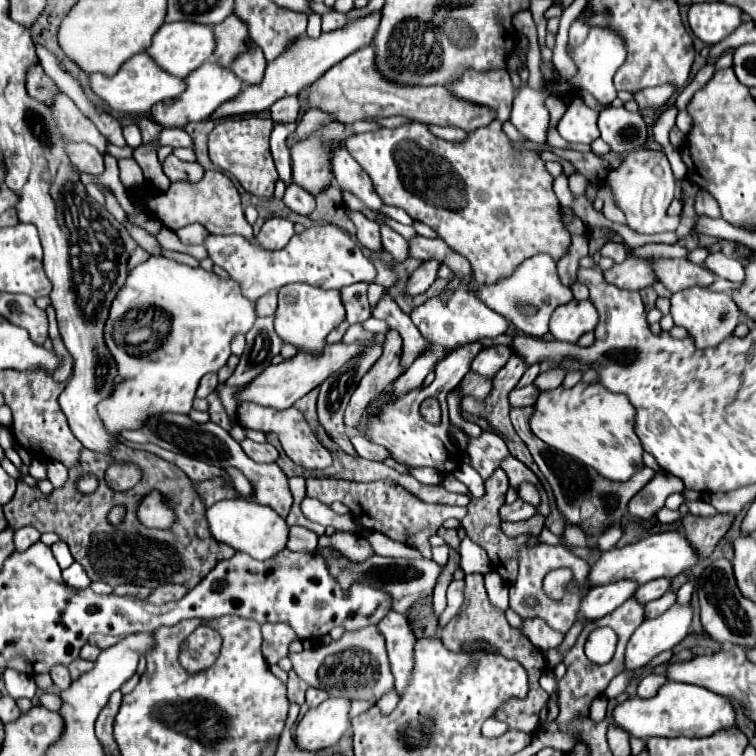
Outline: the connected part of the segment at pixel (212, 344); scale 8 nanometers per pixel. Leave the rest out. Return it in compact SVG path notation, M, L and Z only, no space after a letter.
M150 257L148 261L144 261L138 267L134 267L130 271L124 287L116 293L116 299L110 305L110 315L108 315L106 325L104 325L104 343L106 343L108 351L112 353L112 357L116 361L118 375L122 377L122 383L114 387L114 391L110 393L110 397L106 397L106 399L102 399L98 403L98 415L100 415L106 431L110 435L118 435L124 429L142 429L146 425L146 421L150 417L156 417L156 415L164 415L164 413L188 413L192 409L192 401L194 401L194 395L196 395L196 389L198 389L198 383L200 383L202 375L212 373L212 371L218 371L220 367L226 365L226 361L230 357L230 341L232 341L232 337L236 333L246 333L254 325L254 321L256 321L254 303L248 301L246 297L242 297L240 285L236 281L232 281L232 279L220 279L218 275L204 271L202 267L196 267L194 269L194 267L182 265L182 263L172 261L172 259L166 259L166 257Z

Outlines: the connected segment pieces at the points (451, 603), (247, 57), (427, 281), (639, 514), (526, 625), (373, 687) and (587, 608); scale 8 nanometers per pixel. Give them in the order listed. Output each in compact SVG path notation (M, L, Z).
M452 581L448 585L448 605L446 605L444 613L438 617L438 629L444 629L446 623L458 613L460 605L462 605L462 589L464 589L464 581Z
M248 43L248 51L240 53L240 55L232 61L230 71L232 71L234 75L238 75L245 84L256 85L262 80L266 65L267 62L266 59L264 59L262 49L260 49L256 43Z
M430 259L430 261L424 261L410 277L408 277L408 283L406 283L406 295L410 297L416 297L420 293L424 293L436 279L436 271L438 271L440 263Z
M656 473L654 479L642 487L630 501L628 511L632 517L640 521L650 521L656 517L656 513L664 507L664 501L670 493L680 493L684 489L684 483L668 473Z
M532 617L532 619L522 619L520 625L520 633L524 633L526 637L530 637L530 643L534 643L538 649L548 651L554 649L562 643L564 635L556 629L552 629L546 621L542 621L540 617Z
M376 627L358 629L354 633L344 633L340 639L326 647L316 647L302 653L290 653L292 669L310 687L332 691L332 697L346 697L350 701L364 699L376 703L382 695L394 689L394 677L390 671L384 637Z
M616 581L590 589L580 601L578 617L582 617L584 621L596 621L612 613L634 595L636 587L638 587L636 581Z

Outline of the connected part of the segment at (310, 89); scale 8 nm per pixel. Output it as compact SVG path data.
M364 47L352 53L350 57L342 59L334 67L330 67L318 81L302 89L298 97L304 99L310 107L336 115L336 119L340 119L346 125L352 125L354 121L360 121L364 117L404 115L420 123L456 125L464 131L474 131L482 125L488 125L492 119L496 119L494 109L460 99L448 87L402 87L402 85L394 85L386 81L374 65L372 47Z

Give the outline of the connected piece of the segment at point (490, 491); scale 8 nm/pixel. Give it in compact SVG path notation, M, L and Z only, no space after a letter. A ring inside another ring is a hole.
M496 469L492 473L492 477L486 481L486 497L482 499L472 499L468 503L468 513L466 517L462 519L462 527L468 531L468 537L480 545L488 557L490 557L490 563L492 563L492 569L496 573L500 573L502 579L514 583L514 579L518 577L518 557L520 557L520 545L526 541L526 537L520 537L520 539L510 539L502 533L500 529L500 517L498 517L498 509L504 505L504 495L508 491L508 477L502 469Z

